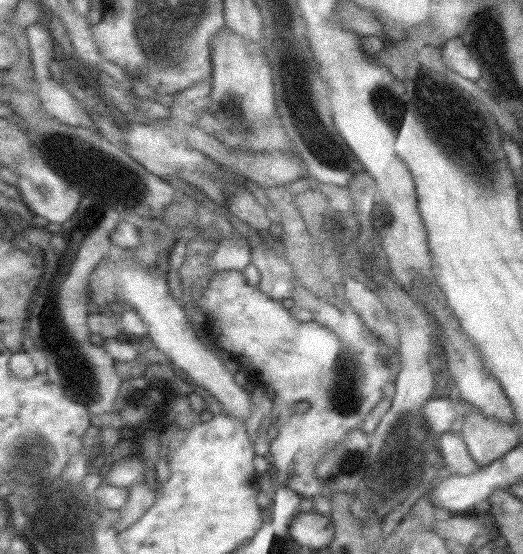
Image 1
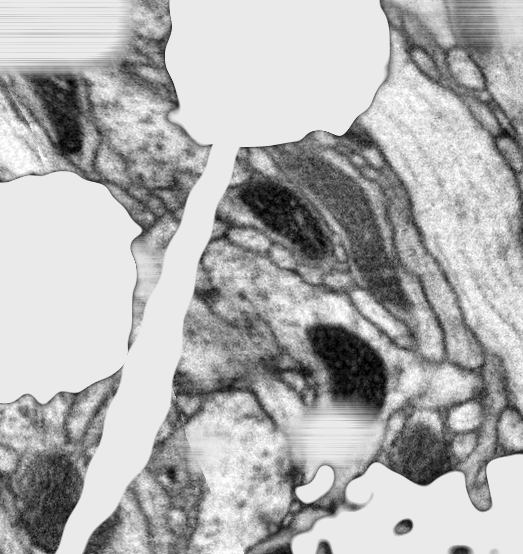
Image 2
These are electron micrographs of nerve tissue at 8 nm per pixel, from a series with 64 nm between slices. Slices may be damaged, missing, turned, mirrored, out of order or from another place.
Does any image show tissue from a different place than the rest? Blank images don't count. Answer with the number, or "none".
none

